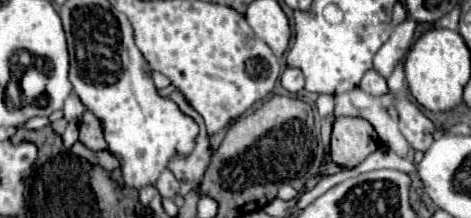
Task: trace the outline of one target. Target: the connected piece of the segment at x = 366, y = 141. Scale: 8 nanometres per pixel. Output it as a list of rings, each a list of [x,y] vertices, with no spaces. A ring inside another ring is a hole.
[[[336,117],[332,127],[332,159],[344,167],[356,167],[378,149],[376,129],[360,117]]]

